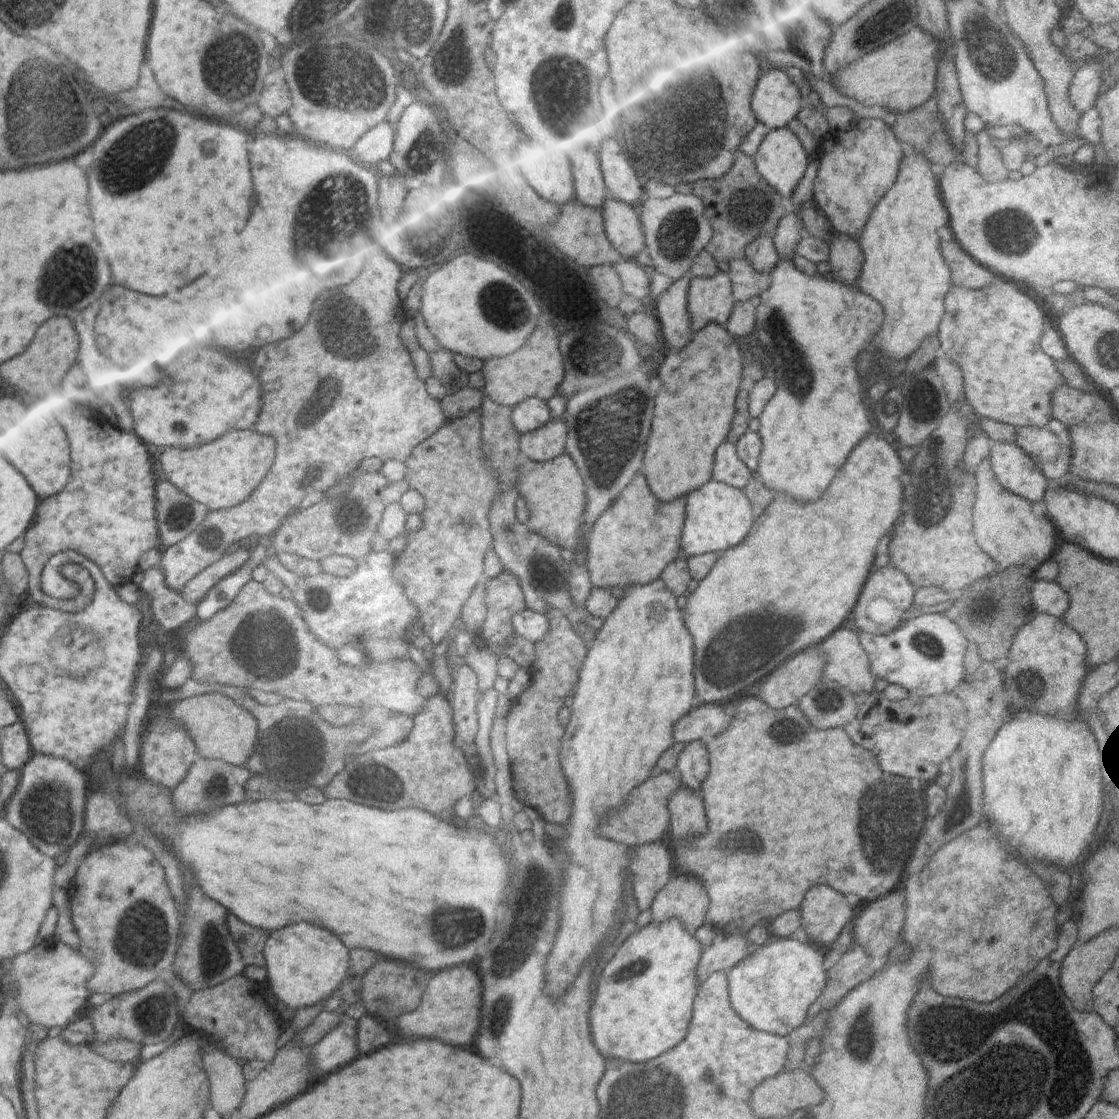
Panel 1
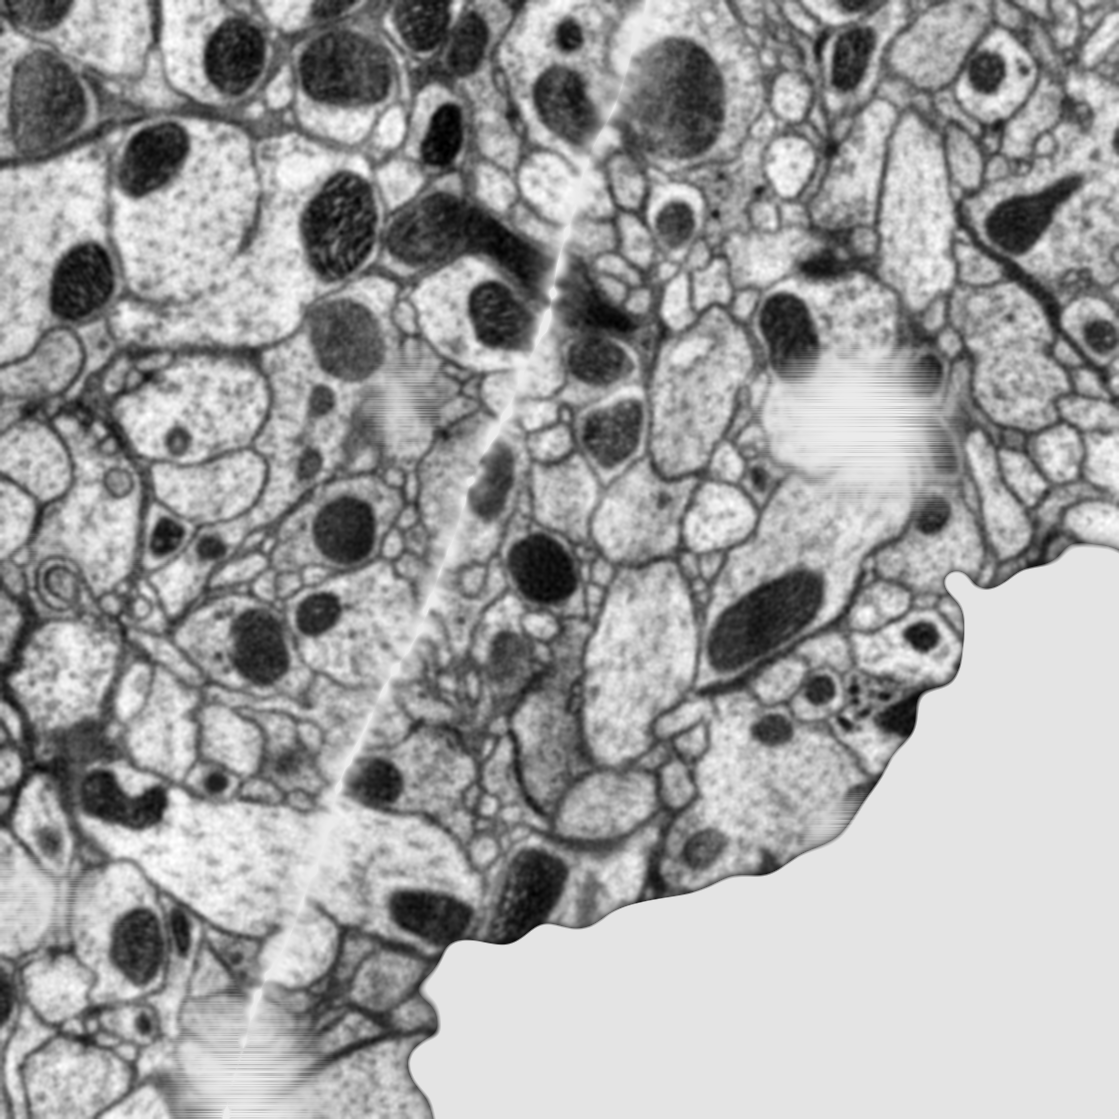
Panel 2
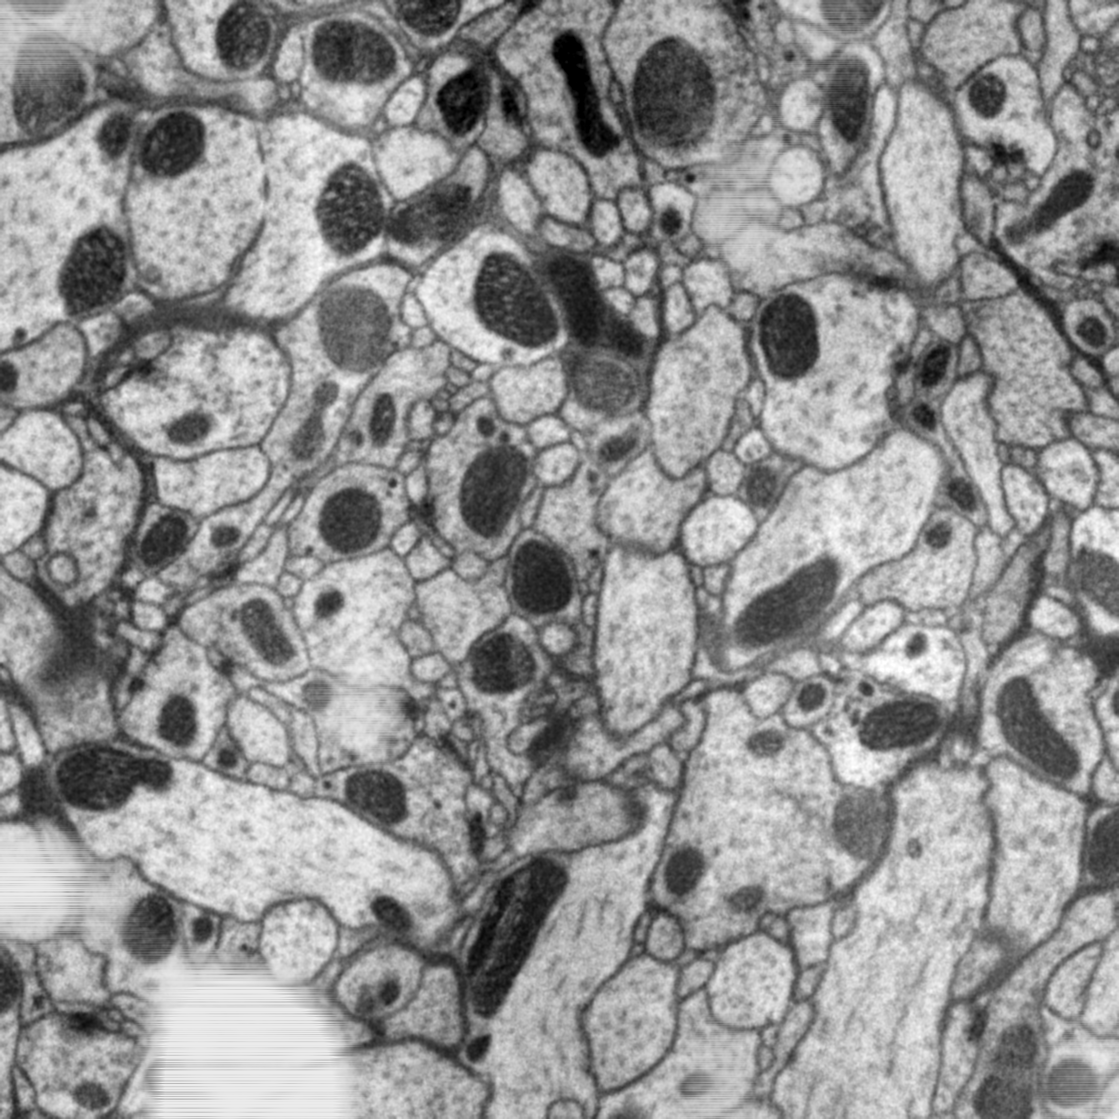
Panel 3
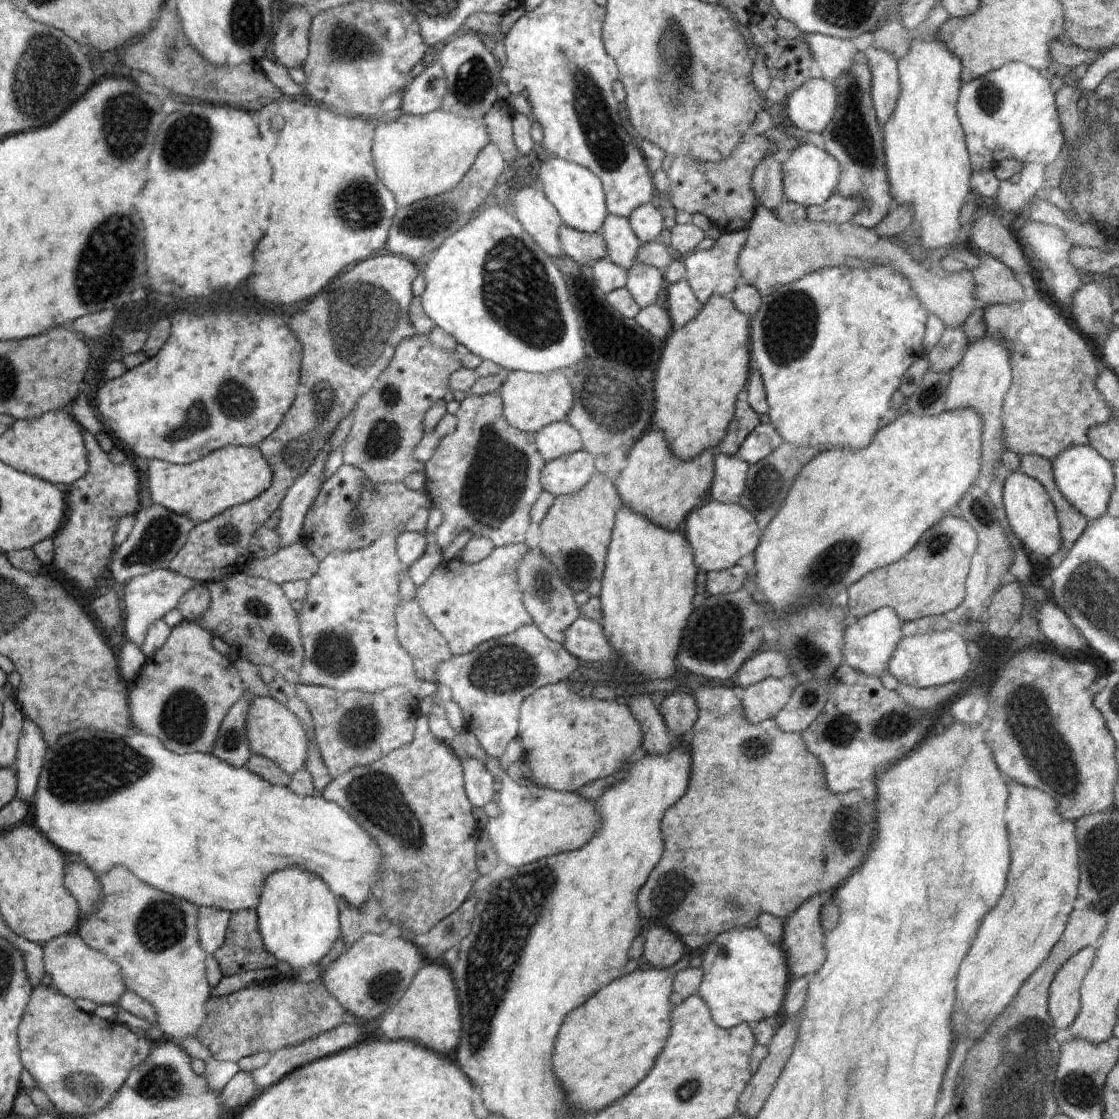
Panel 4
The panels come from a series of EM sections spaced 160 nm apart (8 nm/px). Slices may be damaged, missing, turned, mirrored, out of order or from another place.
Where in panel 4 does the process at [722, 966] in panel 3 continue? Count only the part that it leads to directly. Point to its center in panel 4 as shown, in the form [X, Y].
[746, 977]

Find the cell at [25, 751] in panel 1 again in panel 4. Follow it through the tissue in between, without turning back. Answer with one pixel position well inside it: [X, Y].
[0, 789]

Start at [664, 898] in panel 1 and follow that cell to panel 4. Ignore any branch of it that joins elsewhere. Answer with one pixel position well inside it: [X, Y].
[663, 949]

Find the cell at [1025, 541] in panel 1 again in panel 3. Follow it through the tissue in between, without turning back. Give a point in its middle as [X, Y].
[964, 412]

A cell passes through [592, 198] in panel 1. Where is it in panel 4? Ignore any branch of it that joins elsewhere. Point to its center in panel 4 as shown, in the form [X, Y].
[622, 245]

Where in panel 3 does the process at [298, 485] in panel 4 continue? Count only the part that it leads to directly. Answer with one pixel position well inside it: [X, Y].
[267, 570]

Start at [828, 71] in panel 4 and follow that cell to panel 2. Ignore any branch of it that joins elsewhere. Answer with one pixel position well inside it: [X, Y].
[796, 15]

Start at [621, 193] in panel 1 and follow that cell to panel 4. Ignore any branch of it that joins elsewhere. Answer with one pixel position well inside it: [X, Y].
[647, 222]

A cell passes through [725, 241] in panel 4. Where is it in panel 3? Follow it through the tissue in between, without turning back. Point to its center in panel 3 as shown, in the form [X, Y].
[709, 281]

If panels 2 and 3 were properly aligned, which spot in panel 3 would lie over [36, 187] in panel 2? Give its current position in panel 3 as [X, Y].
[39, 178]

